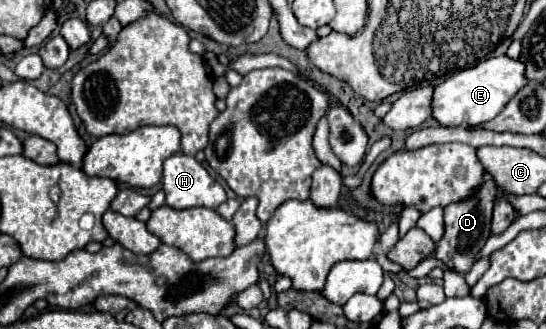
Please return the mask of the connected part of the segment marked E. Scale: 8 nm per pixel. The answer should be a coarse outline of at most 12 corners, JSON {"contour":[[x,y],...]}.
{"contour":[[506,55],[456,71],[432,93],[444,127],[482,125],[526,85]]}

